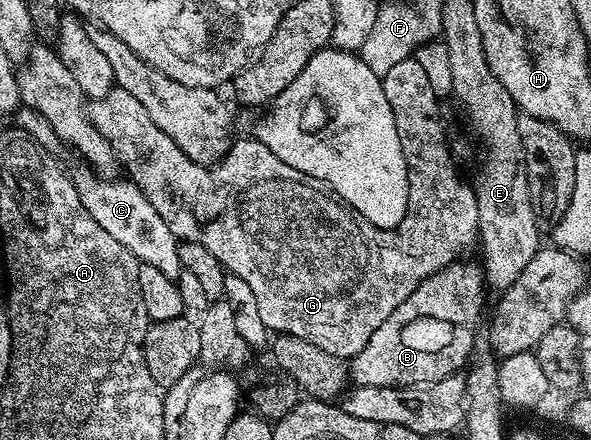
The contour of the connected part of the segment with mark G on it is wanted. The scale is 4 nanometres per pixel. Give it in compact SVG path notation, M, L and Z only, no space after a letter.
M412 57L393 65L381 78L389 109L393 109L409 177L407 212L401 225L391 231L383 231L356 215L346 203L328 193L318 179L293 169L293 165L285 165L258 137L236 138L221 162L211 166L185 157L185 153L153 125L137 97L125 93L125 89L115 87L105 97L94 100L89 114L97 133L109 141L118 166L127 170L126 178L145 193L149 205L157 209L161 221L169 225L176 239L207 247L228 272L249 283L268 332L301 337L301 341L309 341L317 345L317 349L325 349L325 353L350 361L365 349L369 337L377 333L380 325L421 281L456 262L462 251L476 246L479 234L475 193L455 172L455 163L439 124L440 100L433 93L433 85L429 85L425 69Z

